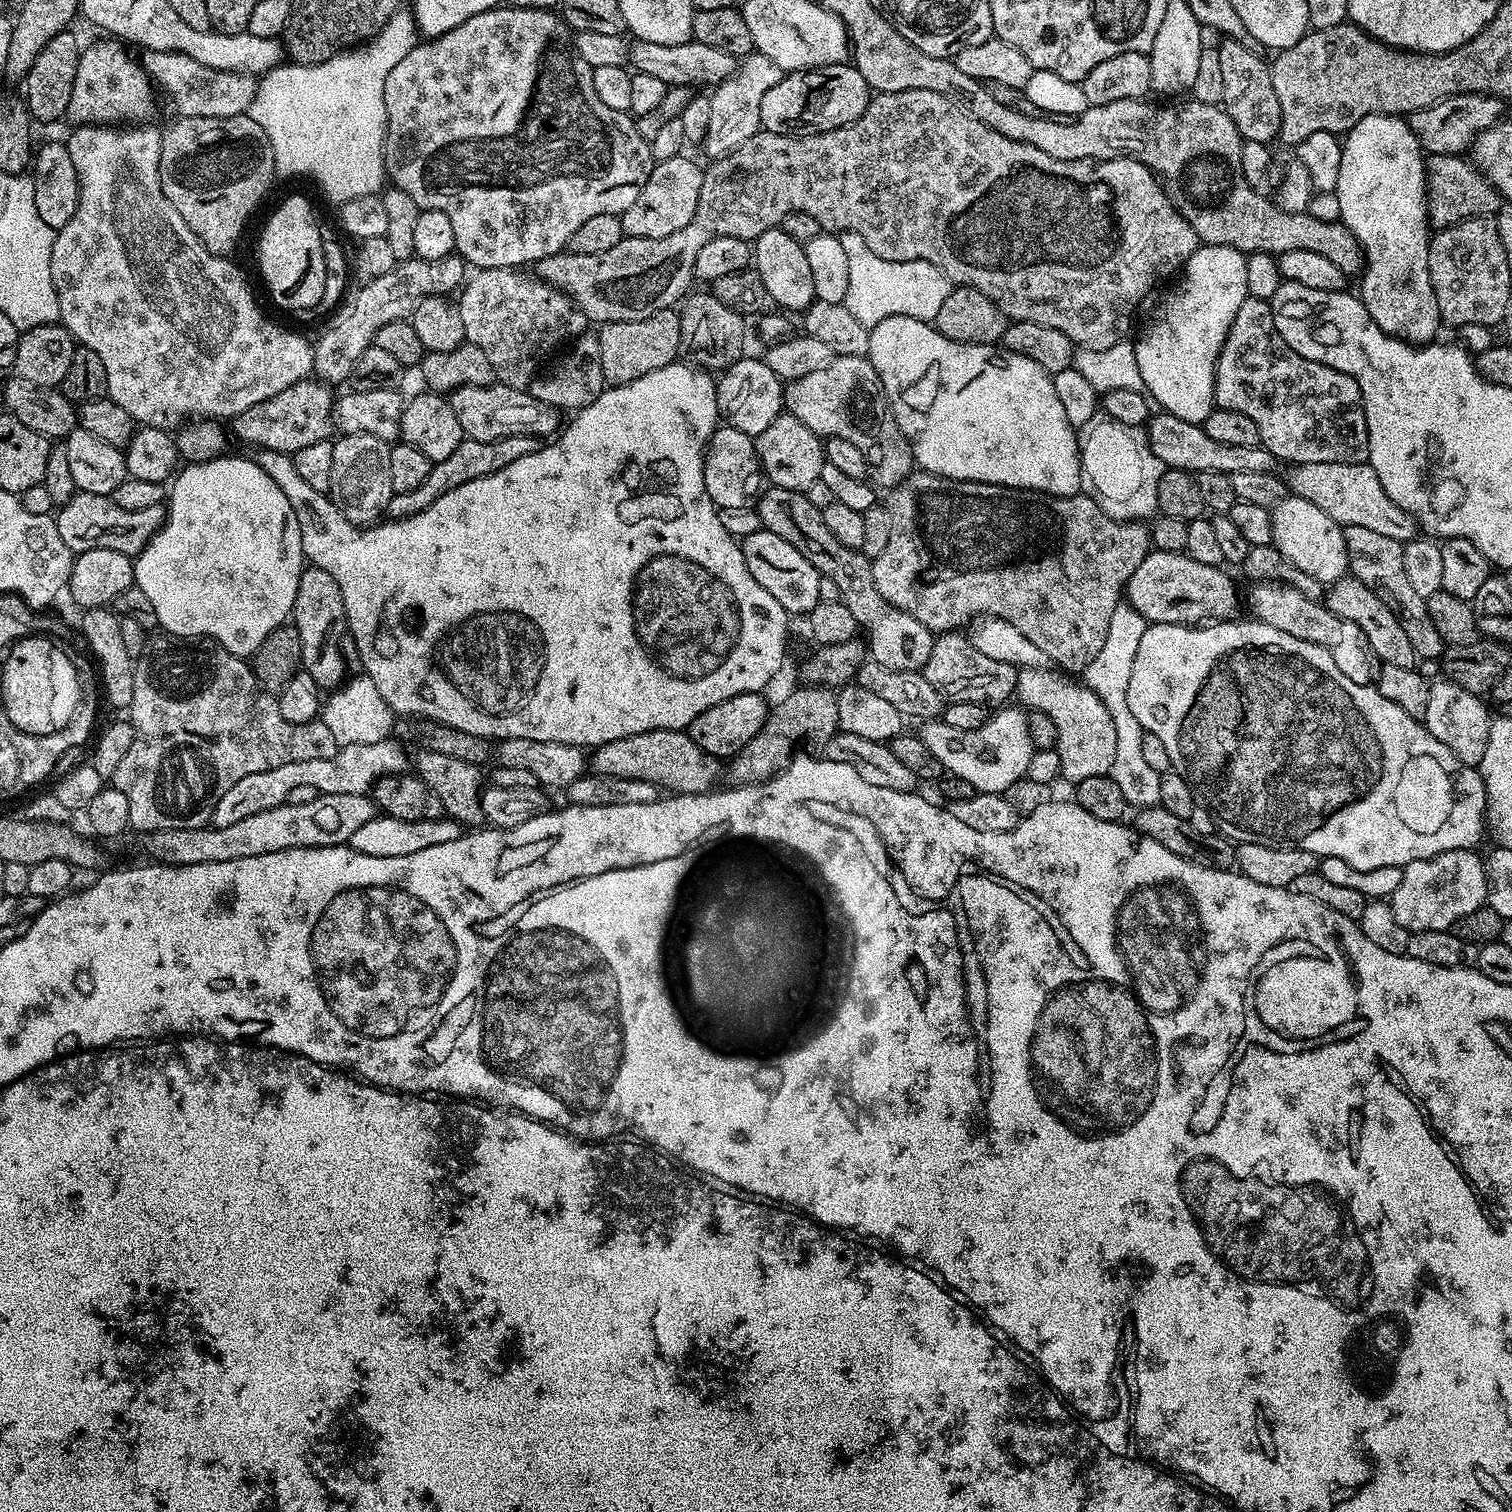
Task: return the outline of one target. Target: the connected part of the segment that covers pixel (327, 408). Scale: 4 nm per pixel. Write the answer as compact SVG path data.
M316 378L299 380L294 386L274 394L274 398L266 398L266 402L258 402L258 406L250 406L242 414L238 414L231 421L232 432L244 444L257 444L257 449L268 449L285 453L303 450L306 446L314 446L314 442L328 440L334 432L332 410L334 407L334 392L329 385Z

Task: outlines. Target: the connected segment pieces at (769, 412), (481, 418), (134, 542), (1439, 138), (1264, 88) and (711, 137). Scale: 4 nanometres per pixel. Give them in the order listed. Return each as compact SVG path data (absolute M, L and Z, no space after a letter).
M741 358L729 364L719 373L716 380L716 401L720 411L720 420L727 427L742 430L742 434L755 438L785 411L785 381L762 358L748 360Z
M499 382L490 385L462 385L451 391L447 402L458 417L458 426L462 426L465 437L469 440L494 442L498 438L510 438L514 434L548 438L559 433L562 428L561 413L557 409L546 406L546 402L538 402L531 391L511 388Z
M77 491L65 504L59 505L54 519L58 534L62 534L62 542L66 542L66 546L74 554L101 548L118 550L135 558L163 524L165 515L165 509L161 505L150 506L150 510L122 510L122 506L115 504L111 496Z
M1463 92L1448 96L1429 108L1419 108L1407 117L1412 132L1420 139L1420 146L1428 154L1464 154L1471 149L1476 137L1494 126L1505 115L1505 101L1499 96L1483 96L1481 92Z
M1224 38L1218 48L1223 79L1222 105L1224 113L1234 122L1244 140L1268 144L1280 134L1282 106L1278 106L1278 94L1274 94L1274 78L1269 61L1264 56L1250 54L1242 42Z
M753 51L752 55L743 57L737 63L735 74L711 89L710 126L702 145L703 151L709 152L709 157L725 156L738 146L742 146L742 142L749 140L755 132L761 131L762 98L773 86L778 86L781 75L780 68L774 62L770 62L770 58Z

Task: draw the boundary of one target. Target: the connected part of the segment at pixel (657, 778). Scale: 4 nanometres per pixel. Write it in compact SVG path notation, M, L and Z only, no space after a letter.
M650 730L606 742L591 753L590 768L618 778L642 778L644 782L654 782L665 793L682 796L711 792L717 787L716 779L722 776L721 757L706 754L684 730Z

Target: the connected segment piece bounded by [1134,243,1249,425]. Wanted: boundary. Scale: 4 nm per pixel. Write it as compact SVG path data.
M1201 243L1184 263L1179 280L1180 285L1157 302L1152 321L1134 340L1134 347L1147 395L1164 396L1163 411L1174 412L1182 422L1203 425L1216 407L1216 363L1220 351L1238 306L1249 296L1248 256L1229 244Z

